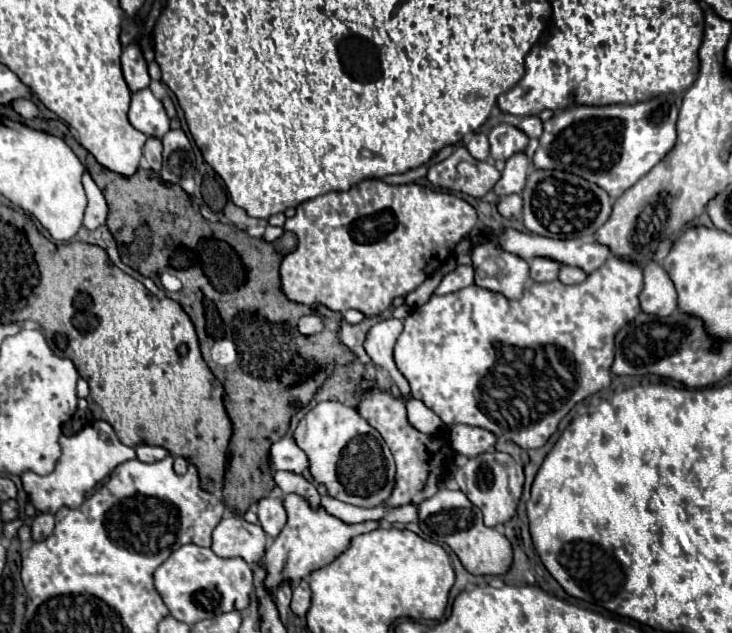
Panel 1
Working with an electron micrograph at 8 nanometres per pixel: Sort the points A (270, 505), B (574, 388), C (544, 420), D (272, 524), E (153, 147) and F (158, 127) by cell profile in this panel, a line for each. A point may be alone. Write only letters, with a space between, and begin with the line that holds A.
A D
B C
E
F

